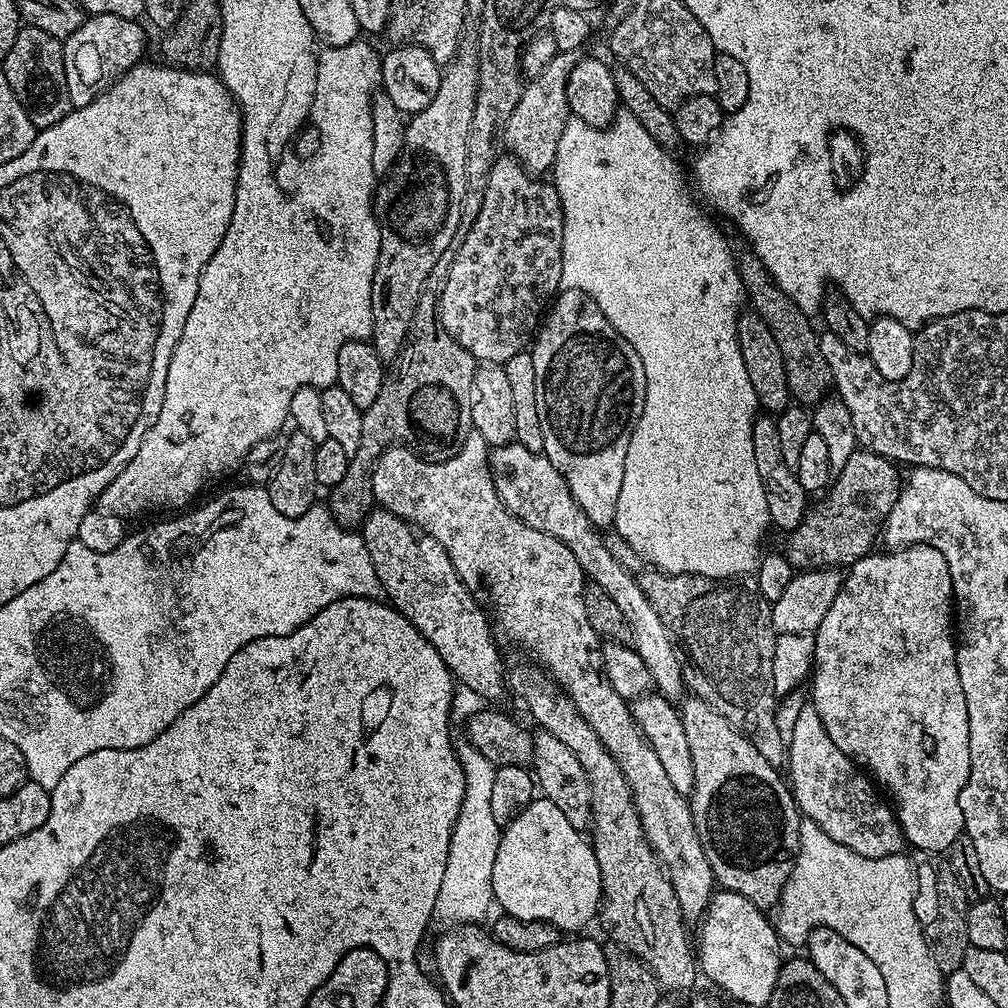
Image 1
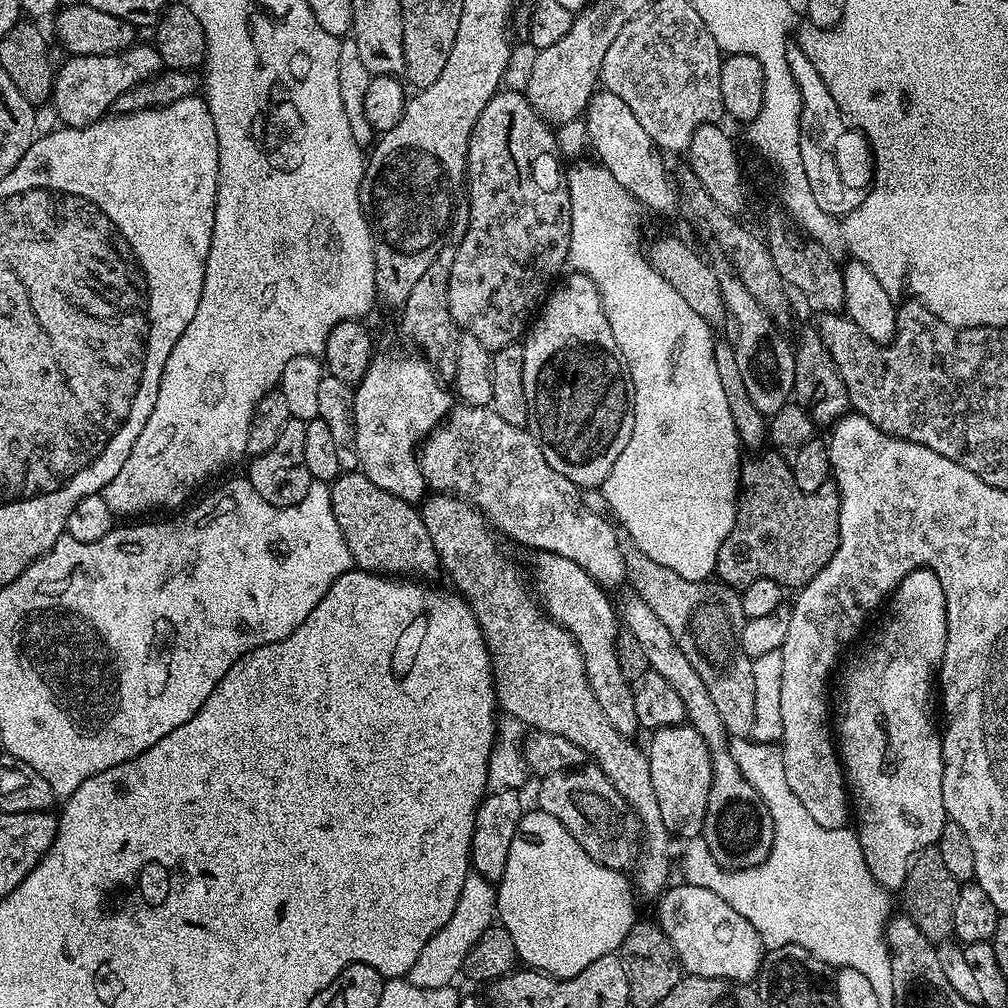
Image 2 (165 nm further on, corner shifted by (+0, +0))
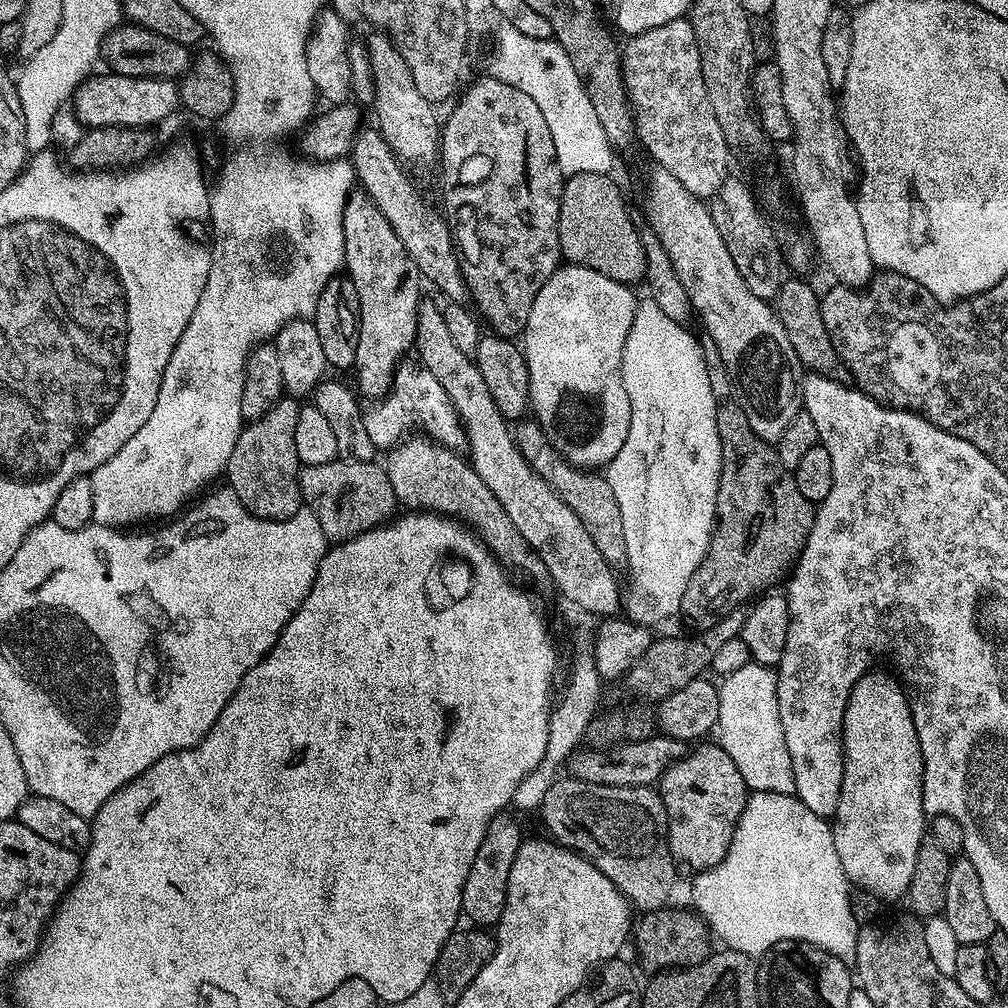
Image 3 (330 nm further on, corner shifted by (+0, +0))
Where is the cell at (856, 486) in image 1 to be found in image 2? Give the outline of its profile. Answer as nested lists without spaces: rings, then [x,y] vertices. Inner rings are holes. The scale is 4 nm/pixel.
[[[775,450],[752,454],[740,466],[740,494],[736,497],[736,517],[730,534],[716,555],[715,575],[719,583],[742,590],[758,578],[770,578],[785,590],[799,590],[830,562],[840,541],[840,492],[835,483],[818,486],[813,492],[798,490],[789,461]]]

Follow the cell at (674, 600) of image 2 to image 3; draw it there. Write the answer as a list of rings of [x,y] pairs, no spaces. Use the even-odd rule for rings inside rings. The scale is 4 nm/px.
[[[524,418],[515,425],[514,435],[520,453],[530,462],[530,466],[543,478],[582,518],[582,526],[586,526],[586,534],[590,534],[594,546],[606,558],[606,562],[613,566],[623,565],[626,561],[626,538],[622,534],[622,518],[618,510],[618,501],[614,499],[614,490],[610,490],[610,482],[603,475],[592,470],[577,468],[575,464],[569,464],[567,458],[558,450],[552,448],[550,438],[542,430],[542,426],[534,418]]]

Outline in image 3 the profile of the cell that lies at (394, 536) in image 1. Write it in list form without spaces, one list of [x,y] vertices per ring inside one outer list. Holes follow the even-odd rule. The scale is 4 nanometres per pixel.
[[[339,459],[322,466],[303,465],[300,469],[301,501],[311,506],[325,541],[343,544],[359,533],[387,523],[398,508],[387,469],[377,461]]]

